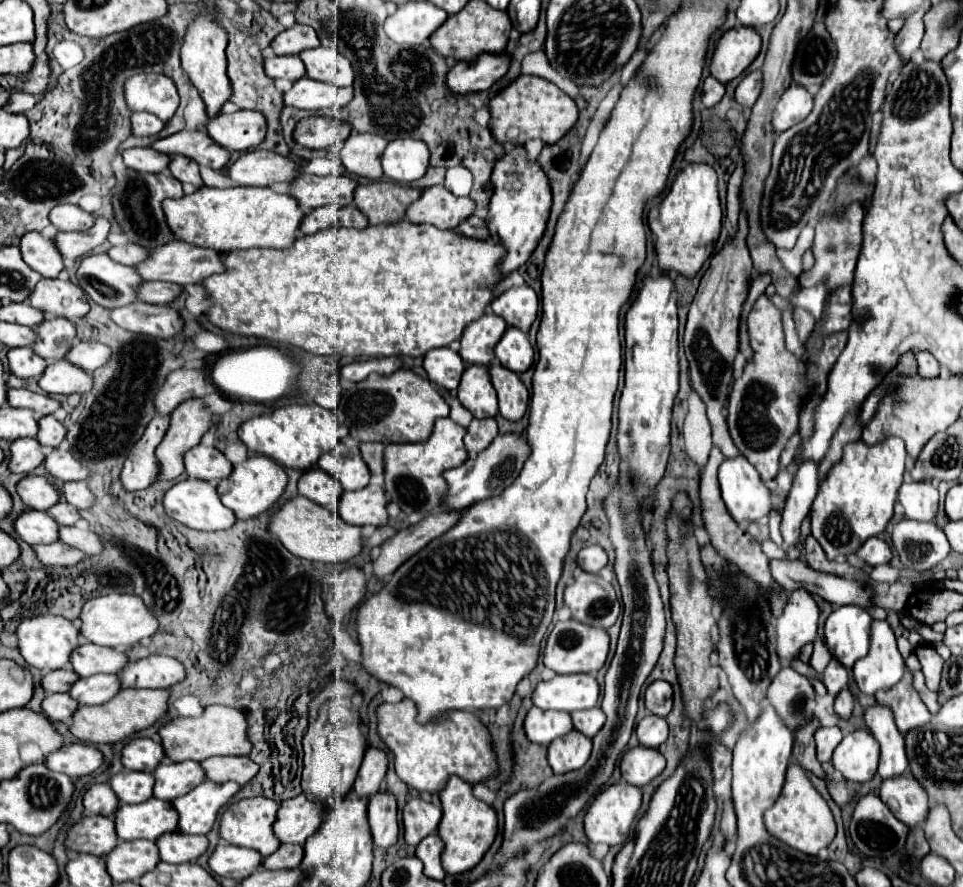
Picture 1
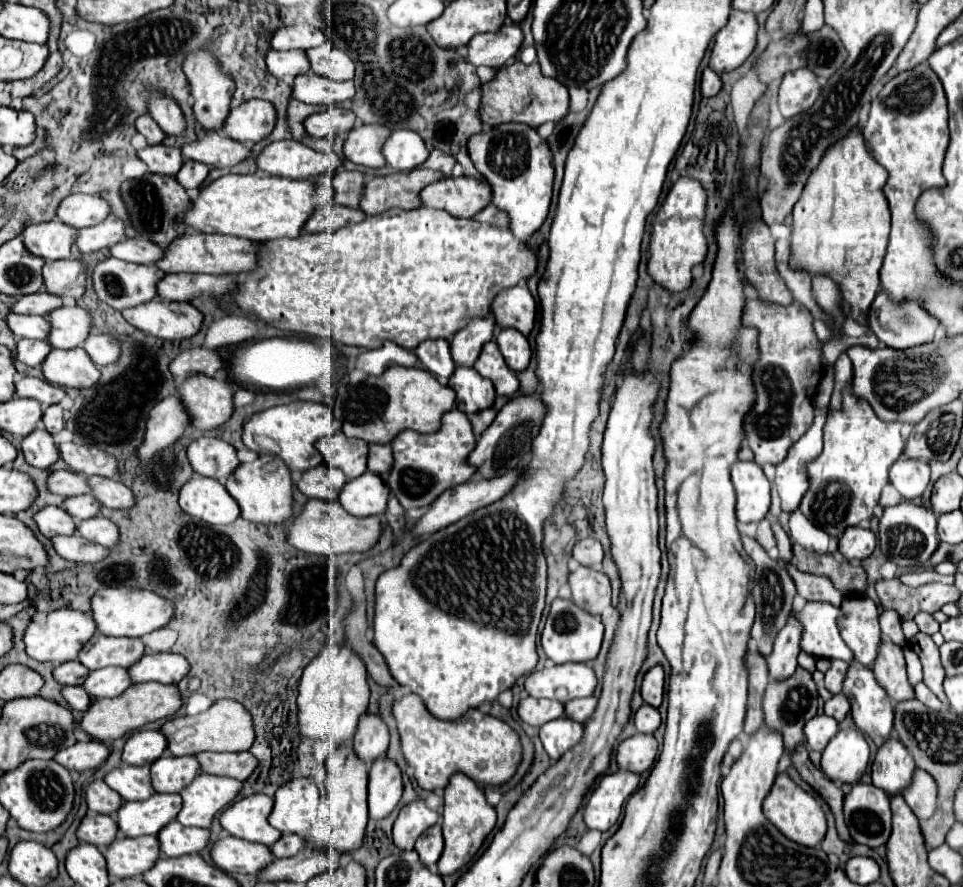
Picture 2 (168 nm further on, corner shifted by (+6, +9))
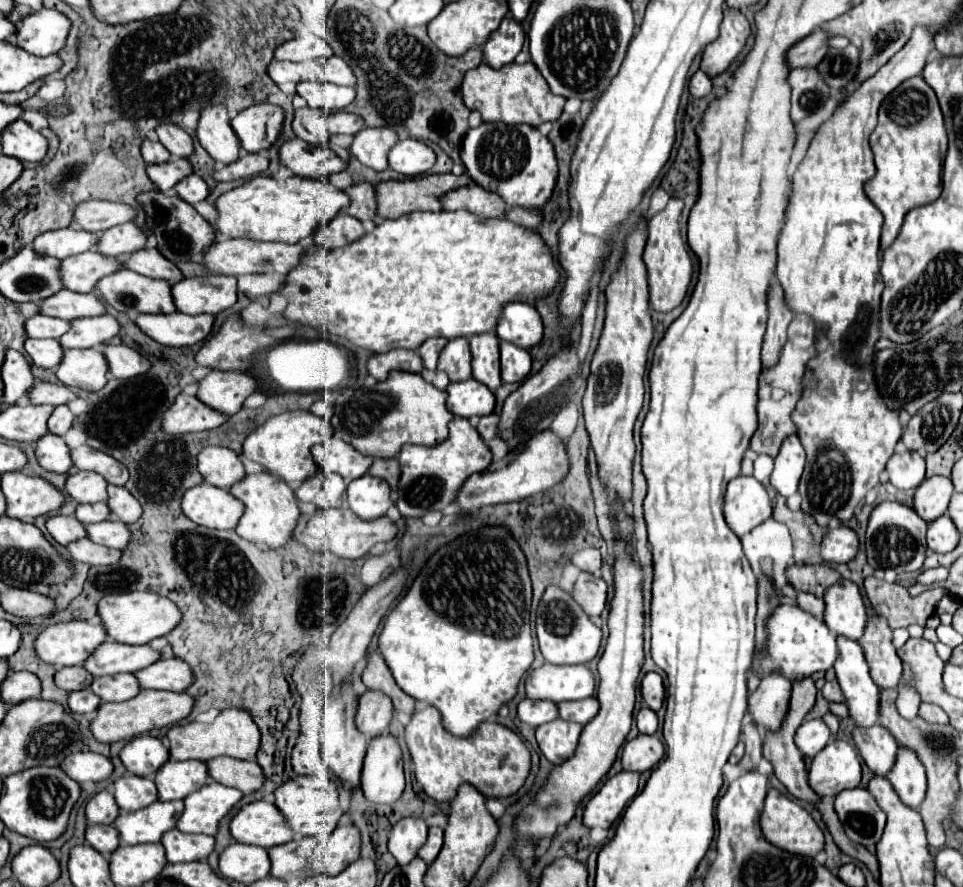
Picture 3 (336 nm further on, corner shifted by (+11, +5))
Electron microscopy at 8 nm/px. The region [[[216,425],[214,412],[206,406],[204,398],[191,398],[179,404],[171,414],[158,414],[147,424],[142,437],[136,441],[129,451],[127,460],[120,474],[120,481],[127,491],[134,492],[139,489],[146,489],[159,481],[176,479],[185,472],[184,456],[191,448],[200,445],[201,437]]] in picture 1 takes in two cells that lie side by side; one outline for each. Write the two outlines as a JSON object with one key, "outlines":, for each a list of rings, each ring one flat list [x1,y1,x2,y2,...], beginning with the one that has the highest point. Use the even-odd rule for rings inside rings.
{"outlines":[[[191,398,179,404,170,414,169,429,156,450,159,460,159,481,176,479,185,472,184,456,191,448,200,445,201,437,216,425,214,412,206,406,204,398]],[[158,414,147,424,142,437,129,451,120,474,127,491,146,489,158,483,160,474,156,450,170,425,170,414]]]}

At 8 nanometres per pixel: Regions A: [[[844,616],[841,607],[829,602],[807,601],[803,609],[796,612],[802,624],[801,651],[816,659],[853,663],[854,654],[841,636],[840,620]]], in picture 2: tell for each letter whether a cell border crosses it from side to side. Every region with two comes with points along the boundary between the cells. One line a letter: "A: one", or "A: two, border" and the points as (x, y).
A: one

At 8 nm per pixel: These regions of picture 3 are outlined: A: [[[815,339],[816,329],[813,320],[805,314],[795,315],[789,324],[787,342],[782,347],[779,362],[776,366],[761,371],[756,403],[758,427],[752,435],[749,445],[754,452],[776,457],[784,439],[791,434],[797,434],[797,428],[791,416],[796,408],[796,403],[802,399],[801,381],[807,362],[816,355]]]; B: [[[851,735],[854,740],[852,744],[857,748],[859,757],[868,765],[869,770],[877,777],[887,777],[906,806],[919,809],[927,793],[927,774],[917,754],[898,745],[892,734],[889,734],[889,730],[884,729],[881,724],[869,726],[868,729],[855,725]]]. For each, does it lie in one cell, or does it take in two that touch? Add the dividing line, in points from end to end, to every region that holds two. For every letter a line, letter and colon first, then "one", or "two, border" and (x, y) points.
A: one
B: two, border (898, 745), (894, 764), (887, 772), (887, 776)

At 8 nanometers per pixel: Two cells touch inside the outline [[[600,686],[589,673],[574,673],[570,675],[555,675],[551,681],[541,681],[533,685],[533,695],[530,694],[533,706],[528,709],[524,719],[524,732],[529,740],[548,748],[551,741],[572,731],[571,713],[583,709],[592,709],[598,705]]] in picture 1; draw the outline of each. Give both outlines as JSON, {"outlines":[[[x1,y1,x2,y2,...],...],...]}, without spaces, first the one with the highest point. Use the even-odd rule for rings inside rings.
{"outlines":[[[589,673,555,675,551,681,533,685,532,704,544,710,573,711,592,709,598,705,600,686]],[[534,705,528,709,524,722,524,732,529,740,546,748,551,741,574,728,571,714,566,711,544,710]]]}

